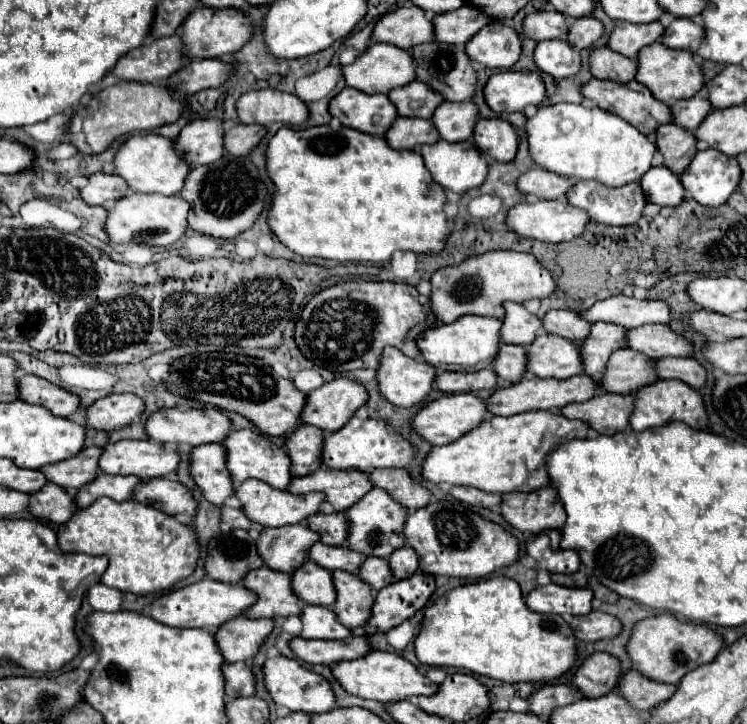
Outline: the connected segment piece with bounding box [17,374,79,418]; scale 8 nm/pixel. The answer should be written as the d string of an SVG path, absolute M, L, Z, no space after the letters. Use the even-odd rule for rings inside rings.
M21 374L17 378L17 390L19 398L29 404L39 404L45 406L51 414L67 418L69 414L79 410L79 398L63 388L59 388L53 382L47 382L39 376L31 374Z

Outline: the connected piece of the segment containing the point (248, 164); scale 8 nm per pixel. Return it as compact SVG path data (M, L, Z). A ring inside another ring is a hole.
M223 156L217 164L197 166L181 190L181 196L191 204L189 228L213 238L235 238L249 230L259 214L267 208L273 192L273 182L251 160Z

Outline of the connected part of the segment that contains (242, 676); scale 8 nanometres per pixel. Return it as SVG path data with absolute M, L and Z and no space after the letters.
M245 662L235 664L223 664L221 672L225 676L225 694L229 698L239 696L253 696L255 694L255 676L247 668Z

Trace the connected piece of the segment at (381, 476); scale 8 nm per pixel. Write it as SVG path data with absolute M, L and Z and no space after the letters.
M373 470L369 480L375 488L385 490L397 504L407 508L409 512L427 506L431 500L431 492L411 480L407 470Z

